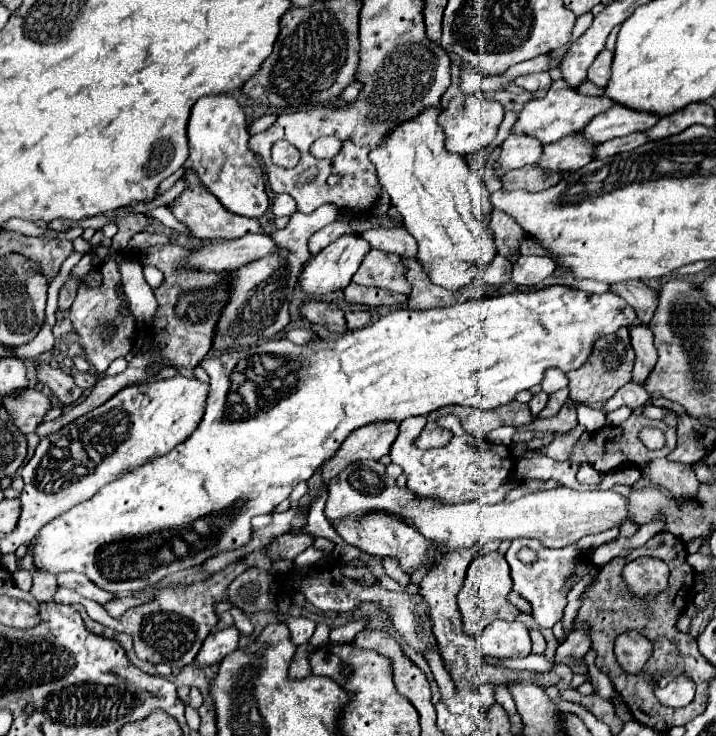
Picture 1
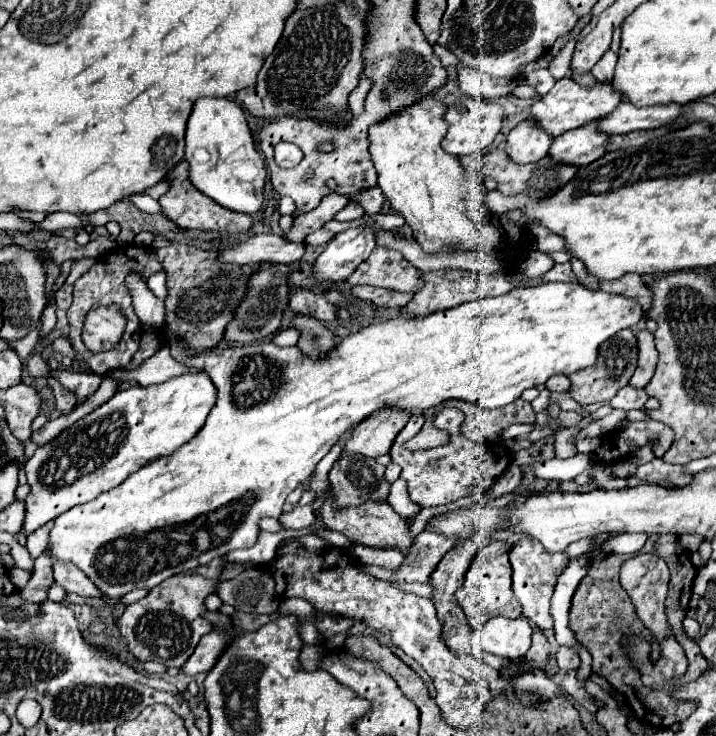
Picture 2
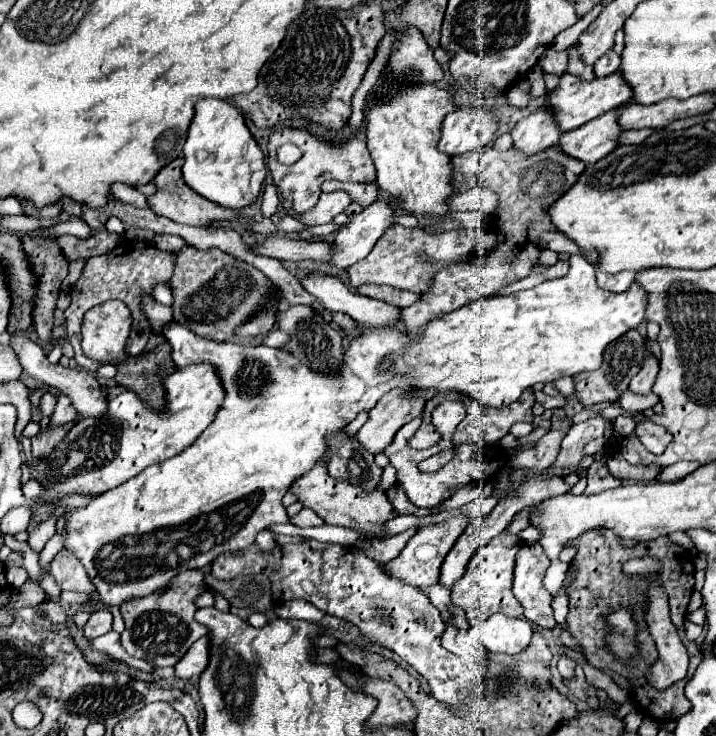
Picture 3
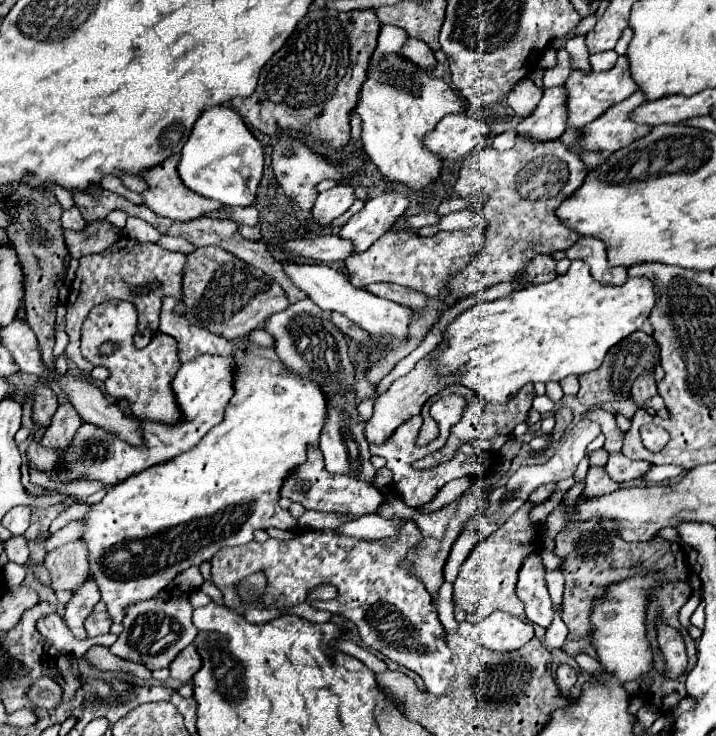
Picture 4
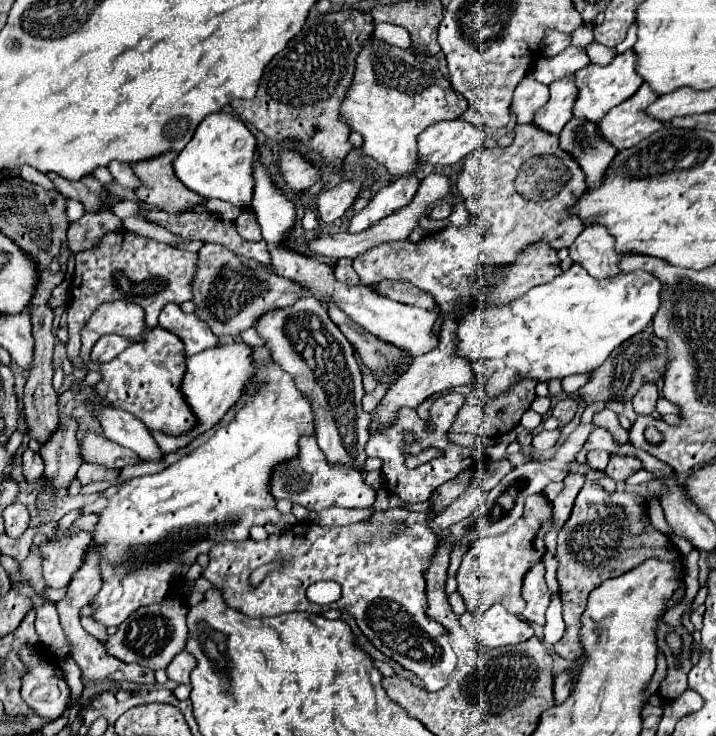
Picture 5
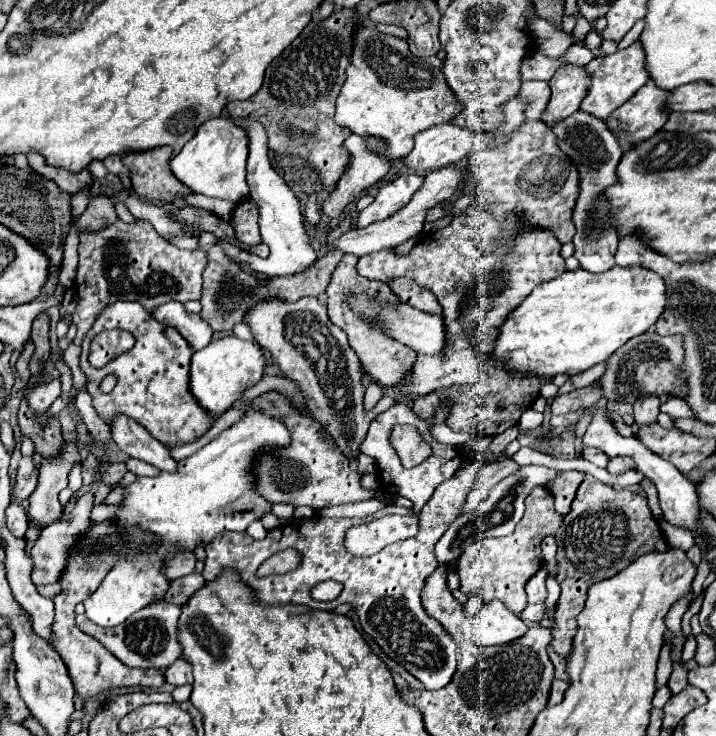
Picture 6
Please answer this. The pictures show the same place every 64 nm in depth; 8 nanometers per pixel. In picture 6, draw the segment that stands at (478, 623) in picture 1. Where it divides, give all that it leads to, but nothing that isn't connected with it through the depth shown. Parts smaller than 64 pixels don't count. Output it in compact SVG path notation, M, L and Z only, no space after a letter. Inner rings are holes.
M546 486L534 488L526 498L526 518L518 522L512 536L504 538L482 538L474 542L458 558L456 572L460 576L460 590L468 596L482 596L484 602L494 598L502 600L508 610L520 614L526 606L526 582L542 568L540 544L546 536L554 534L562 524L562 516L554 510L554 498Z

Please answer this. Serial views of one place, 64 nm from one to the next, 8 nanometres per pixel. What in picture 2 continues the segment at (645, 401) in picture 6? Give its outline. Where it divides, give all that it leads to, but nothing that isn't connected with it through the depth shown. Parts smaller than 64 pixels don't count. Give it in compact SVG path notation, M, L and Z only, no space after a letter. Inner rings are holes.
M642 330L636 336L638 336L638 368L630 380L630 386L636 390L644 390L656 372L658 350L654 346L654 336L648 330Z

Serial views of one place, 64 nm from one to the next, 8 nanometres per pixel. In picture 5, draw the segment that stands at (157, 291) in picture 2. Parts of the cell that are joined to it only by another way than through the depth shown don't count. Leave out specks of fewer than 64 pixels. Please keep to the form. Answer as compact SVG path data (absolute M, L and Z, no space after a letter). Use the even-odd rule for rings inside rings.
M170 302L162 308L158 322L162 328L168 328L170 332L174 332L184 342L186 356L198 354L206 348L220 344L218 336L212 334L212 330L196 314L192 314L192 316L184 314L180 310L180 306L174 302ZM274 362L260 364L260 366L258 366L258 372L256 372L256 376L254 376L254 382L248 384L246 390L254 392L252 398L246 402L246 406L244 406L242 410L238 410L236 418L234 418L226 428L220 428L206 444L198 446L192 454L182 456L176 464L164 468L162 472L152 474L152 476L140 476L140 478L128 480L128 482L110 498L110 504L100 512L100 522L98 522L96 530L92 532L92 536L94 536L94 542L106 544L106 546L102 548L102 558L100 558L102 588L100 588L100 592L98 592L98 594L92 598L92 602L90 602L92 618L94 618L98 624L102 624L102 626L118 626L118 624L122 624L132 612L136 612L138 608L148 606L148 604L158 604L158 602L162 602L164 596L166 596L166 592L168 592L168 586L170 586L170 580L172 580L174 570L180 568L182 564L194 564L196 556L202 554L202 552L206 554L206 552L210 550L210 546L216 544L218 540L246 540L246 538L250 536L248 530L250 530L250 526L254 526L254 524L262 524L262 526L264 526L266 522L272 522L272 524L276 524L276 526L280 526L280 528L286 528L286 526L290 526L290 524L296 524L294 514L280 514L280 512L276 510L276 500L268 494L268 480L270 480L270 472L272 472L272 468L274 468L276 464L280 464L282 460L288 460L288 458L294 458L294 456L296 456L296 452L298 452L298 438L300 438L302 434L314 434L314 416L312 416L312 410L310 410L310 402L308 402L308 400L302 396L302 392L294 386L292 376L286 374L286 372L282 372L282 370L278 368L278 364L274 364Z

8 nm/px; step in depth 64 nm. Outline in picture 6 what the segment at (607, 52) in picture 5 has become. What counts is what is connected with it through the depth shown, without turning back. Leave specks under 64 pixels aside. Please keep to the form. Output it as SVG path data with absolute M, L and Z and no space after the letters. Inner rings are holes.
M590 30L588 34L586 34L586 40L584 40L584 44L586 44L586 48L590 48L596 56L602 56L602 52L600 52L600 34L596 32L596 30Z

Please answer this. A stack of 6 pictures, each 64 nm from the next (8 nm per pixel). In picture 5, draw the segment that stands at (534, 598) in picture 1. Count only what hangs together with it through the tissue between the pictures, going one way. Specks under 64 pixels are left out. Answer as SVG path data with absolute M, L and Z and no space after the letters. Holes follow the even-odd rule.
M538 562L534 564L534 568L530 568L530 572L526 574L524 586L522 586L522 596L526 598L526 608L522 612L524 620L532 622L532 624L544 624L544 614L546 608L550 604L550 592L546 588L546 580L544 580L544 564Z

